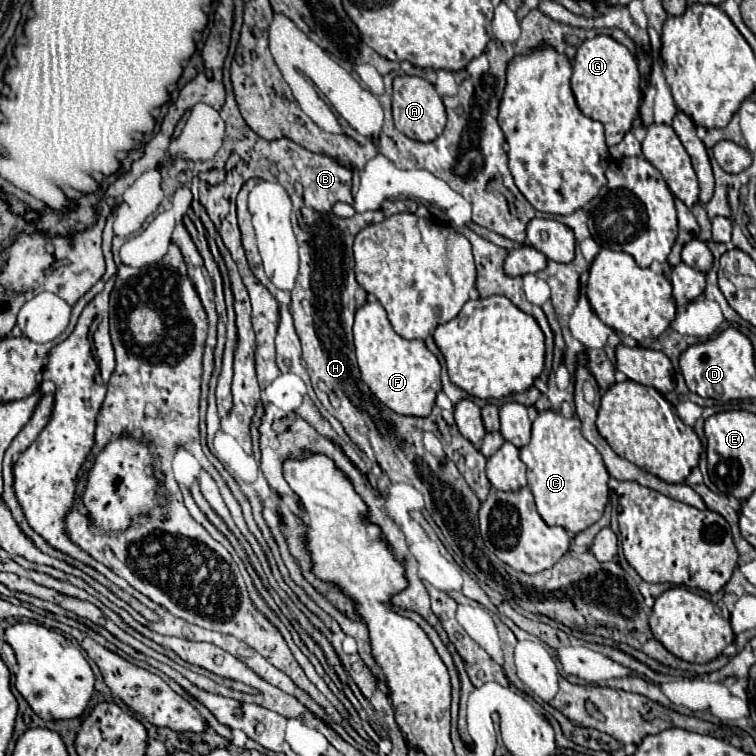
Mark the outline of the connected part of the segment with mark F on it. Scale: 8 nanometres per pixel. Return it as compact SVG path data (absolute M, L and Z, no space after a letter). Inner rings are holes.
M368 301L356 311L354 347L362 381L384 405L388 405L392 411L400 415L414 415L414 417L430 415L436 401L436 393L442 389L440 363L428 351L424 341L418 339L408 341L400 337L392 329L386 311L378 301Z

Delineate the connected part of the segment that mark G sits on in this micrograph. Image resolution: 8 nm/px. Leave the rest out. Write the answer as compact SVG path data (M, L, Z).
M596 35L578 47L572 61L572 91L580 111L604 125L608 147L622 141L622 137L630 131L634 117L638 115L638 101L642 95L640 81L642 75L634 55L612 37Z

